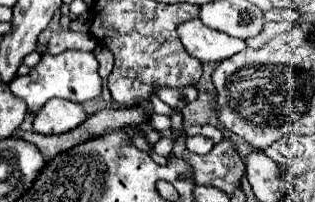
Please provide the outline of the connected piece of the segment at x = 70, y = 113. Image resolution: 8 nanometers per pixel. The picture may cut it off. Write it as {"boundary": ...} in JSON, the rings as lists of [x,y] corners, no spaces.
{"boundary":[[[50,100],[34,114],[34,132],[38,134],[62,134],[70,132],[86,118],[82,104],[70,100]]]}

